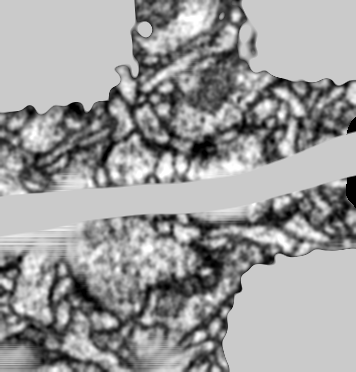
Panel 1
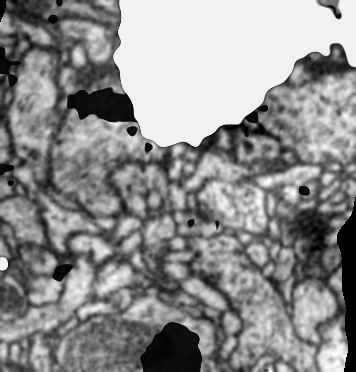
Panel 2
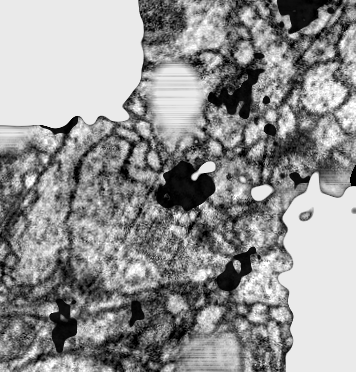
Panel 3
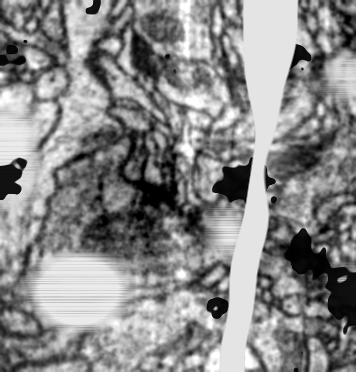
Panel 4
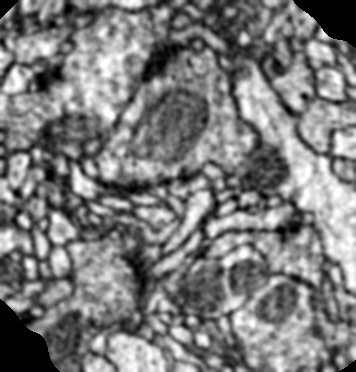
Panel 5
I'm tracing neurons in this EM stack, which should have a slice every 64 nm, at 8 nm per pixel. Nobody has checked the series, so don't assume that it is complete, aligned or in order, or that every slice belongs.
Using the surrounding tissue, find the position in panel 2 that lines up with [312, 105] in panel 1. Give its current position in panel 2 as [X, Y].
[302, 262]

